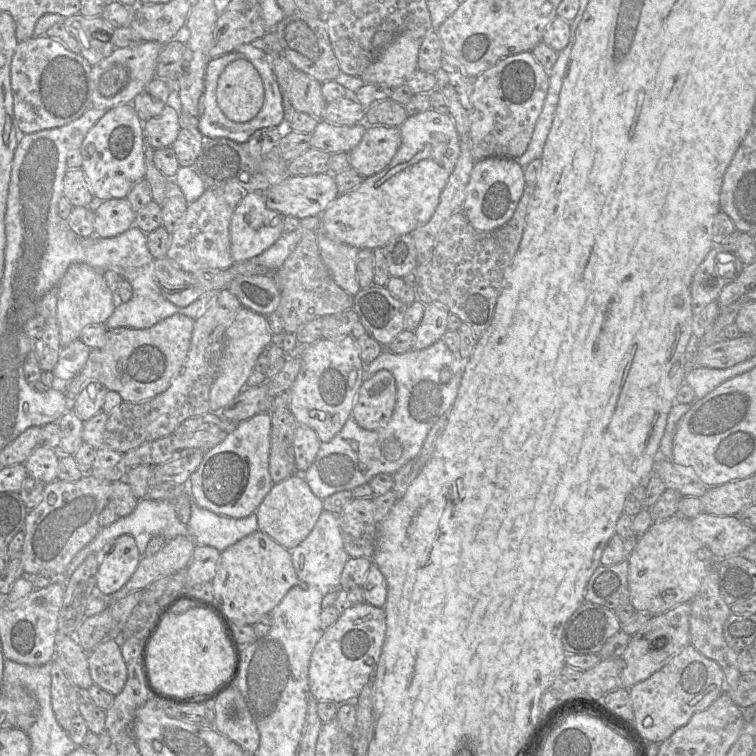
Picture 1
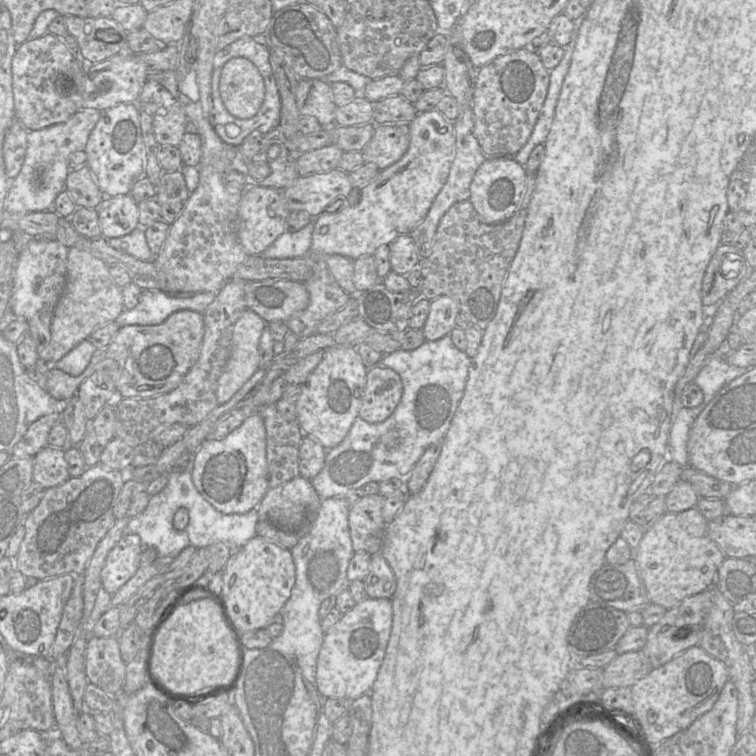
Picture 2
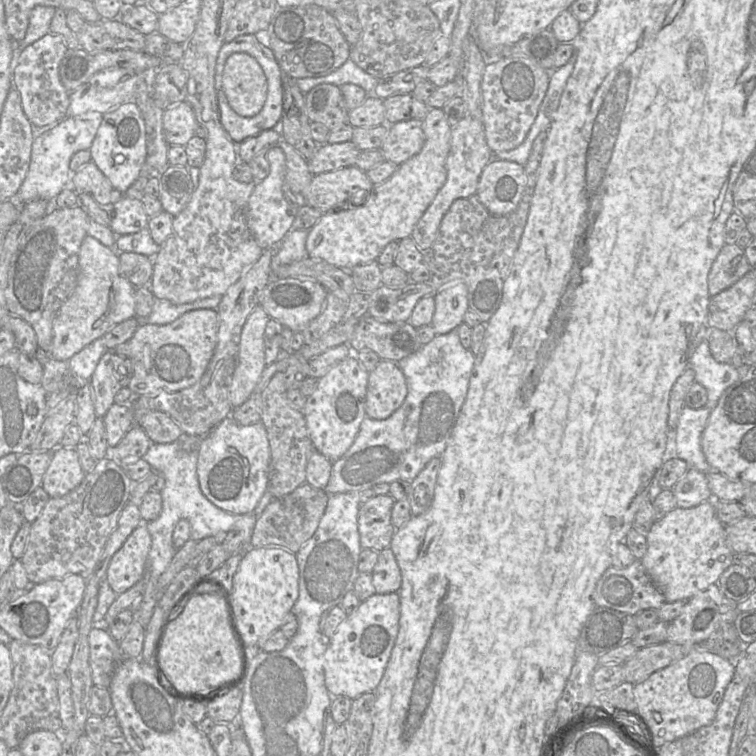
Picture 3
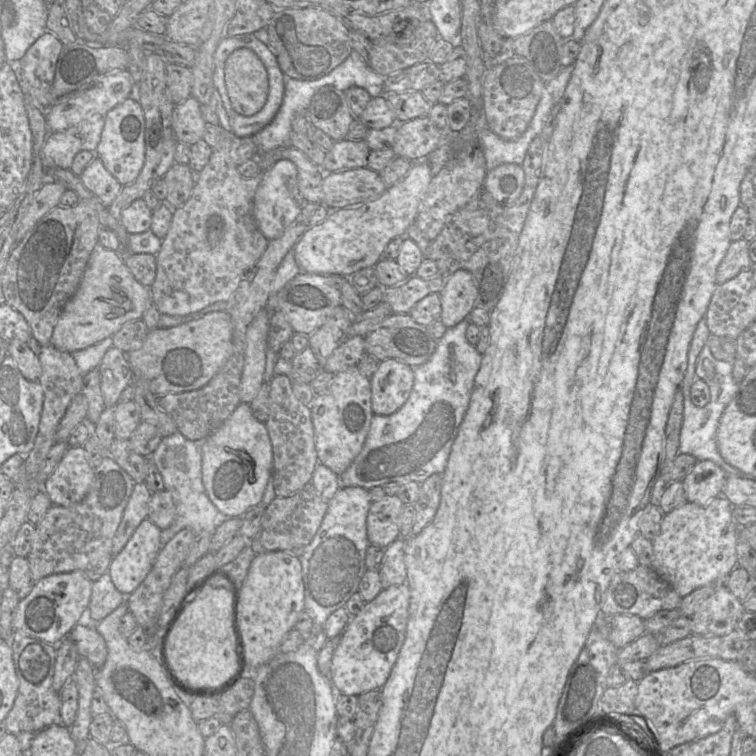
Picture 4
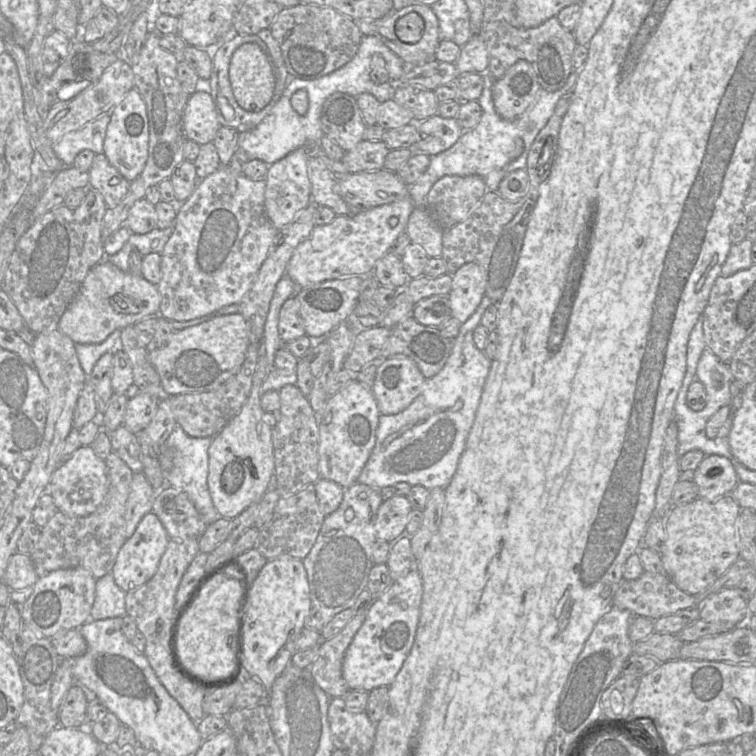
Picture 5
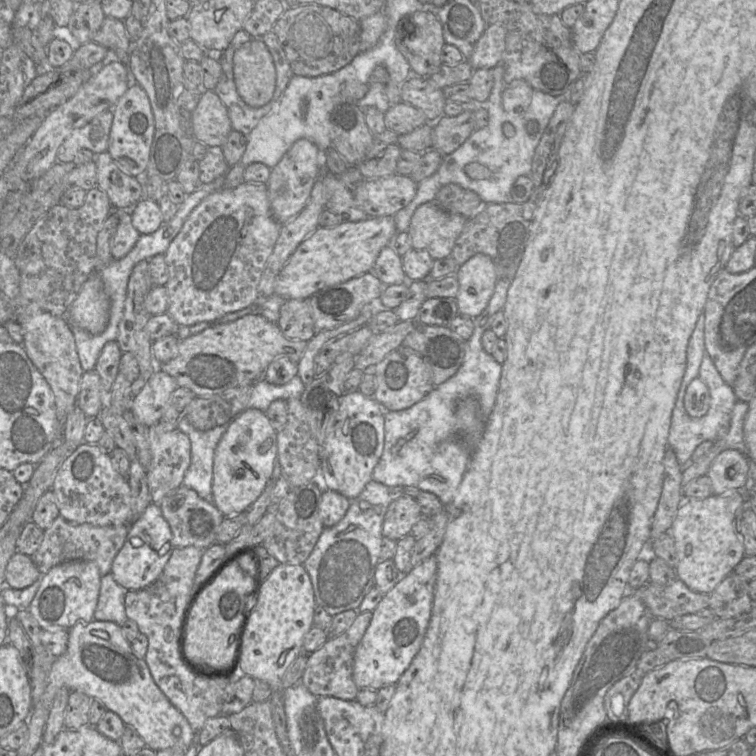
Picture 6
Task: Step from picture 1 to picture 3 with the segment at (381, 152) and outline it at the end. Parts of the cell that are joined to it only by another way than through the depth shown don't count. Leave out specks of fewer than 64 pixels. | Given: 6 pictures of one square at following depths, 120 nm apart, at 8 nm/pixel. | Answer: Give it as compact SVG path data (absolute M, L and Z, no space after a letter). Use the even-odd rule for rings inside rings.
M411 119L388 125L388 135L380 149L386 161L400 165L421 151L425 143L422 120Z

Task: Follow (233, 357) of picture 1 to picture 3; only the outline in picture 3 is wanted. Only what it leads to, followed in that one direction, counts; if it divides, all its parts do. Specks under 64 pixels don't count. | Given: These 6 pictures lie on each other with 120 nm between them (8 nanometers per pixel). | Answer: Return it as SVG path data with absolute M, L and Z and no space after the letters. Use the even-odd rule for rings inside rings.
M257 305L243 325L238 364L229 391L229 401L233 409L242 405L250 397L267 366L264 332L269 319L265 310Z

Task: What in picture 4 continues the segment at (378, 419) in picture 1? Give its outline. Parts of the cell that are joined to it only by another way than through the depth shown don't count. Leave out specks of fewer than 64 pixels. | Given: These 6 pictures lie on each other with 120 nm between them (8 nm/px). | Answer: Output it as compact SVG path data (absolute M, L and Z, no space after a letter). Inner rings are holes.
M389 358L380 361L369 380L374 414L391 415L409 398L414 385L414 371L408 364Z

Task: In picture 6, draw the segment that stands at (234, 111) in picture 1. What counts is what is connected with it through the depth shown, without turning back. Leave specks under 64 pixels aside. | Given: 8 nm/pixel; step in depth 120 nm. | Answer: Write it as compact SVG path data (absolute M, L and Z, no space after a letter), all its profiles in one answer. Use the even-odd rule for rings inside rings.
M252 39L235 50L233 76L237 92L247 105L257 108L271 100L276 71L272 56L261 39Z

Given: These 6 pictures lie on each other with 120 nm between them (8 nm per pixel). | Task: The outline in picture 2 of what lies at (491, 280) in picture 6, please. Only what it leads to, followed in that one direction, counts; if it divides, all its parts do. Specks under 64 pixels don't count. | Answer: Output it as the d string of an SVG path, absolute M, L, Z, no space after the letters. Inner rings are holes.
M440 296L430 302L429 314L422 328L426 341L436 341L450 335L456 327L456 317L460 312L458 304L448 296Z

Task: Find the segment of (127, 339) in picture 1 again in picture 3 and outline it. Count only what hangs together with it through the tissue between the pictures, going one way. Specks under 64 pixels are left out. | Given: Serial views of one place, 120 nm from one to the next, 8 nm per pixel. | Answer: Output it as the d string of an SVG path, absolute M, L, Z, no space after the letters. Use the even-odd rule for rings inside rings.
M216 309L193 310L169 324L141 324L128 341L109 351L125 355L133 362L134 374L127 387L135 396L151 395L157 392L176 392L188 388L200 380L213 356L217 344L217 332Z

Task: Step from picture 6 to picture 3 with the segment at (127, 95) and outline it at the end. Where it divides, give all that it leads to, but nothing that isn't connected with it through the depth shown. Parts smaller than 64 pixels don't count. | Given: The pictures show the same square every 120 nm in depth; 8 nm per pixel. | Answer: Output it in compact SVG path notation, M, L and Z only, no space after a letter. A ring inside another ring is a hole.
M133 101L121 104L103 114L89 151L91 161L108 178L117 194L125 194L143 174L147 156L144 119Z

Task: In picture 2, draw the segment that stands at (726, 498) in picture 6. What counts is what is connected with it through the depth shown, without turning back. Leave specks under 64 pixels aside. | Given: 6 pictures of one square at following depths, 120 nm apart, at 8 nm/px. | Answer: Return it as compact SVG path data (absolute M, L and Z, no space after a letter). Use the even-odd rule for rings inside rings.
M695 506L681 512L665 512L660 516L649 529L644 531L633 558L637 563L650 603L659 604L668 610L683 599L713 586L718 568L726 557L708 534L708 520Z

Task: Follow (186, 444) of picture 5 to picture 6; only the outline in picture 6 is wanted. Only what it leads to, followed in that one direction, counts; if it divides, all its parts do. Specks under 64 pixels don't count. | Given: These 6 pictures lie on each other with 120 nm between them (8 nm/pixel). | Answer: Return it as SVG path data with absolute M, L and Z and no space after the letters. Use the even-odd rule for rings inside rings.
M183 418L177 428L188 436L191 444L191 461L185 472L182 486L194 490L202 499L213 503L214 452L221 436L227 429L227 425L200 431L195 429L186 418Z

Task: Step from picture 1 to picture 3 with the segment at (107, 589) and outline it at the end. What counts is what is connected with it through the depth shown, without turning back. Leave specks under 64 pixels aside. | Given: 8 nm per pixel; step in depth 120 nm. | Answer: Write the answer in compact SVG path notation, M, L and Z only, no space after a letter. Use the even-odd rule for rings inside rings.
M146 523L134 529L110 560L106 578L117 595L127 591L144 575L152 543Z

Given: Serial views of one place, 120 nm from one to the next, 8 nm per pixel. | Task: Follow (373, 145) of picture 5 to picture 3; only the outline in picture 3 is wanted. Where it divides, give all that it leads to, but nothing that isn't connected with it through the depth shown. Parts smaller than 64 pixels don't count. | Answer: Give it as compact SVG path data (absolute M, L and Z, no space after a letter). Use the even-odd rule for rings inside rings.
M352 141L319 145L315 154L308 160L312 175L355 166L360 150Z

